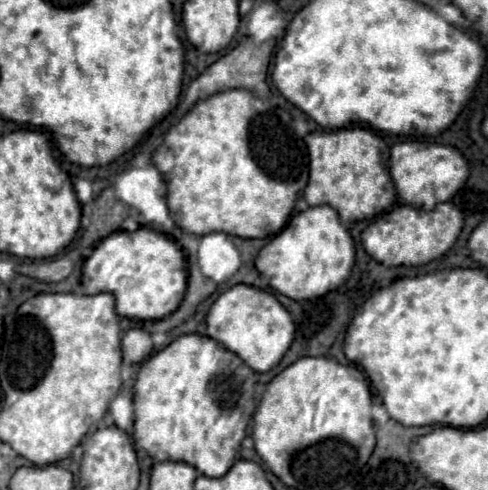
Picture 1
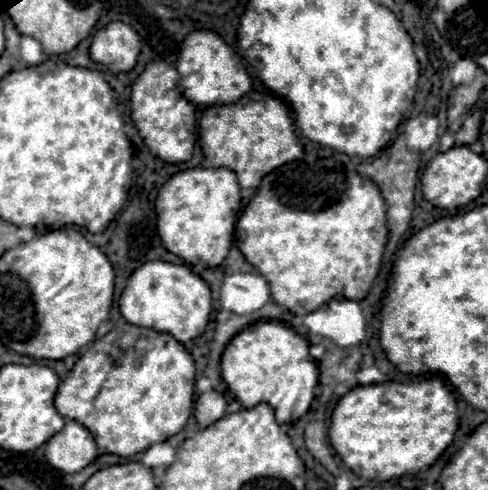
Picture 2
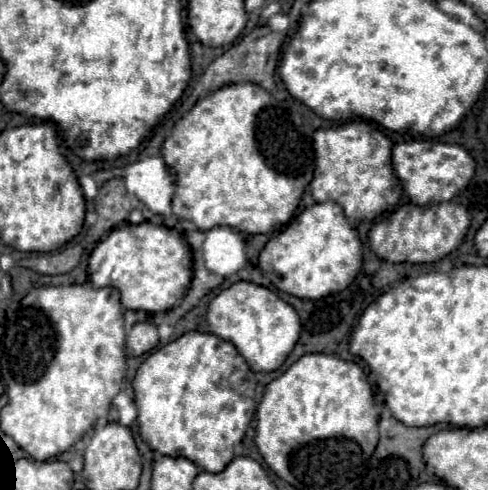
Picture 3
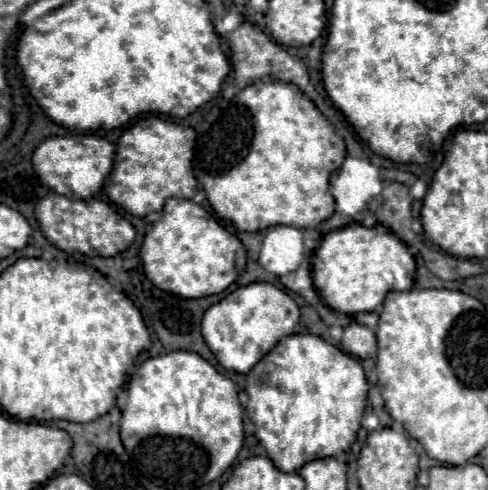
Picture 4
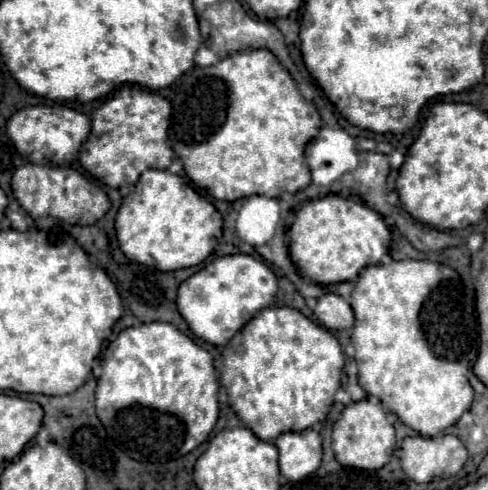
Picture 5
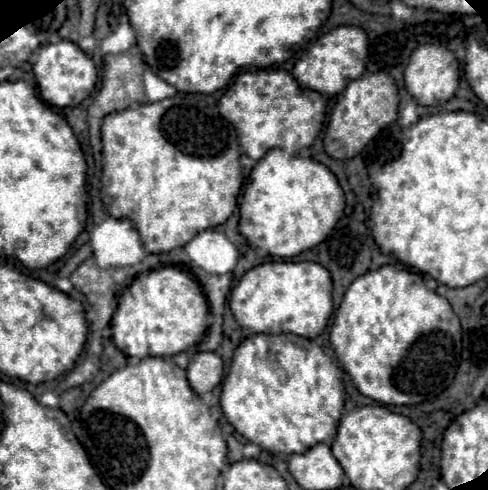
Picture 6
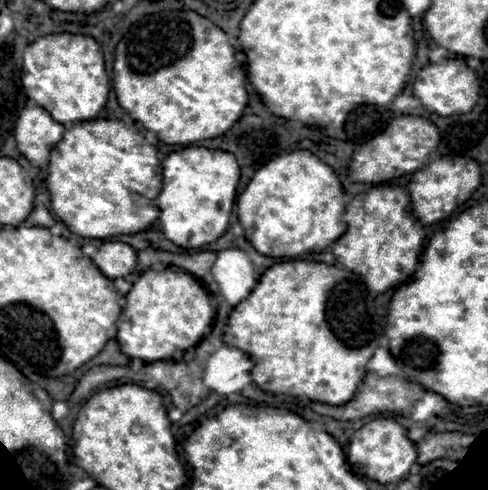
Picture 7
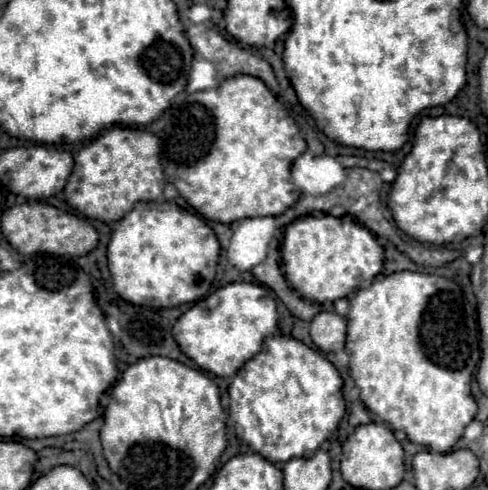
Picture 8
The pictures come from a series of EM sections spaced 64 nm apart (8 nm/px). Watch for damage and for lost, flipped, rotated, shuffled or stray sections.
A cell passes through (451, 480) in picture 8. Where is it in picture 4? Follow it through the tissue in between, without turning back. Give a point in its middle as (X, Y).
(451, 489)

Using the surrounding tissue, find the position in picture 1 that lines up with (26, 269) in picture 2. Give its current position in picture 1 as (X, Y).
(350, 432)

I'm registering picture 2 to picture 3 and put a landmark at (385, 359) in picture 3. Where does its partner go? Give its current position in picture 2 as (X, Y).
(71, 204)

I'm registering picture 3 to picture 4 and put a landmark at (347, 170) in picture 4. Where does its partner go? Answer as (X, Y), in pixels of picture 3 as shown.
(161, 167)

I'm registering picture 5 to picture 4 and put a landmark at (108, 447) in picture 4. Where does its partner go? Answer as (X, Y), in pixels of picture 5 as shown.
(84, 419)

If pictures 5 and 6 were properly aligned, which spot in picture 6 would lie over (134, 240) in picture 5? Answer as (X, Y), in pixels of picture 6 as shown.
(325, 200)

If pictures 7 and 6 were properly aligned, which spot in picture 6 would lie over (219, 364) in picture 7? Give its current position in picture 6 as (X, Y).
(121, 249)

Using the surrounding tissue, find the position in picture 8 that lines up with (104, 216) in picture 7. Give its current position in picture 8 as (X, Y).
(311, 372)

